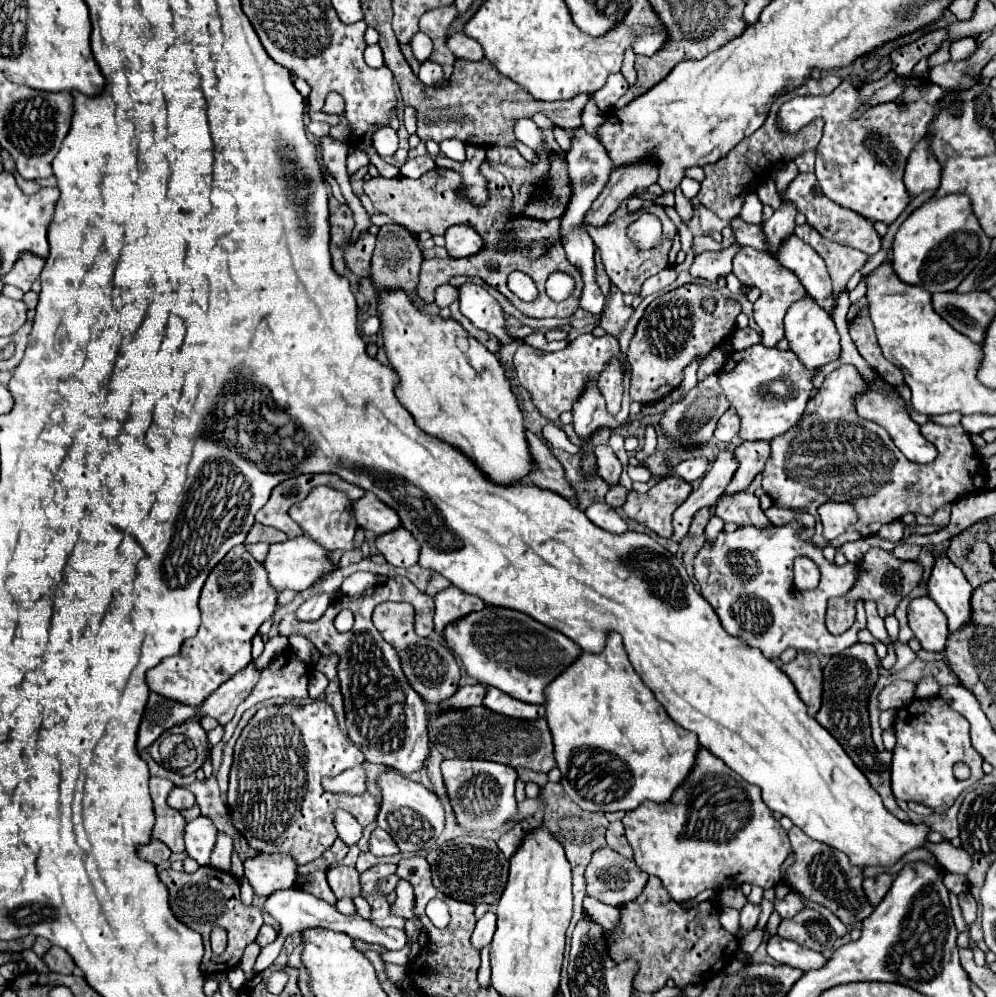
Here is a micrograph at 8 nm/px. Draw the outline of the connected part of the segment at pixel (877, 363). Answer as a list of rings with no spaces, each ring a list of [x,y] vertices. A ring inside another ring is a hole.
[[[861,297],[857,303],[853,303],[849,307],[847,313],[847,321],[849,321],[849,333],[851,339],[857,345],[859,355],[889,383],[889,385],[903,385],[903,373],[899,371],[899,367],[895,367],[893,363],[889,363],[879,345],[877,345],[877,337],[875,337],[875,329],[869,317],[869,305],[867,305],[867,297]]]

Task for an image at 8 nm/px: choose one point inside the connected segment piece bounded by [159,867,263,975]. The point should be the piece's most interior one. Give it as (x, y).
(208, 897)

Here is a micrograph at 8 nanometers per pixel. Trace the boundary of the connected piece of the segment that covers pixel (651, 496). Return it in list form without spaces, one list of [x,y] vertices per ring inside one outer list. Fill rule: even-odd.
[[[663,475],[659,483],[655,483],[647,493],[629,491],[627,501],[623,505],[623,513],[655,531],[659,537],[671,539],[673,511],[689,497],[693,487],[675,475]]]

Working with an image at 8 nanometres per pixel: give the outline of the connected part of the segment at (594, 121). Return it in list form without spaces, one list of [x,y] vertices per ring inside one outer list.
[[[593,95],[589,97],[589,103],[587,103],[587,107],[585,107],[585,111],[583,111],[583,127],[585,127],[585,131],[591,135],[597,135],[597,131],[599,131],[599,127],[603,125],[603,121],[605,121],[605,113],[593,103]]]

